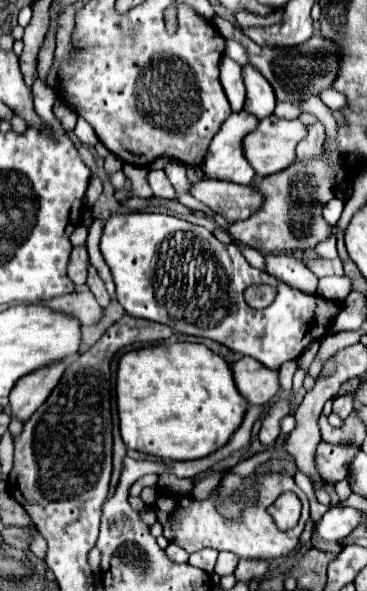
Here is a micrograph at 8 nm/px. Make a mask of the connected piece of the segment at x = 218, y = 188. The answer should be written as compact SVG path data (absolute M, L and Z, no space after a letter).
M208 178L190 184L188 194L200 200L204 206L212 208L216 214L224 216L228 222L246 220L252 212L256 212L262 200L262 196L252 186L240 186Z

